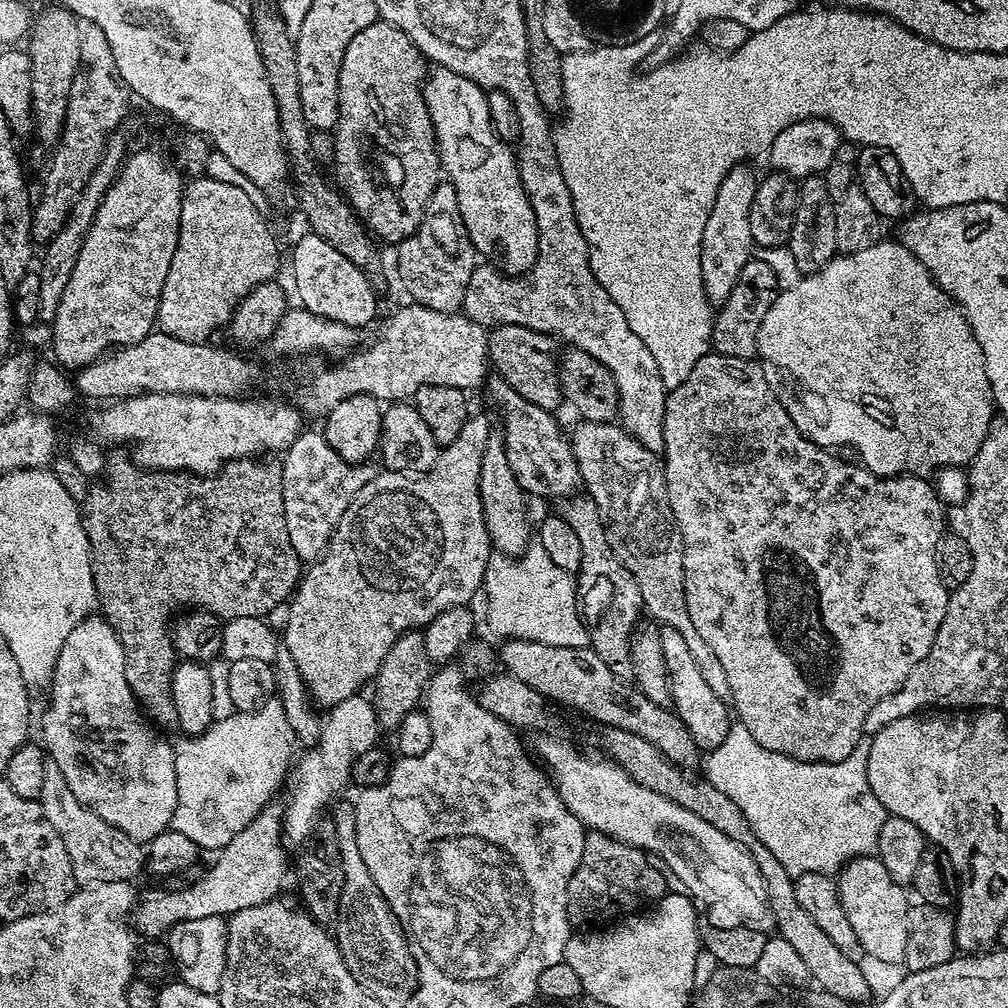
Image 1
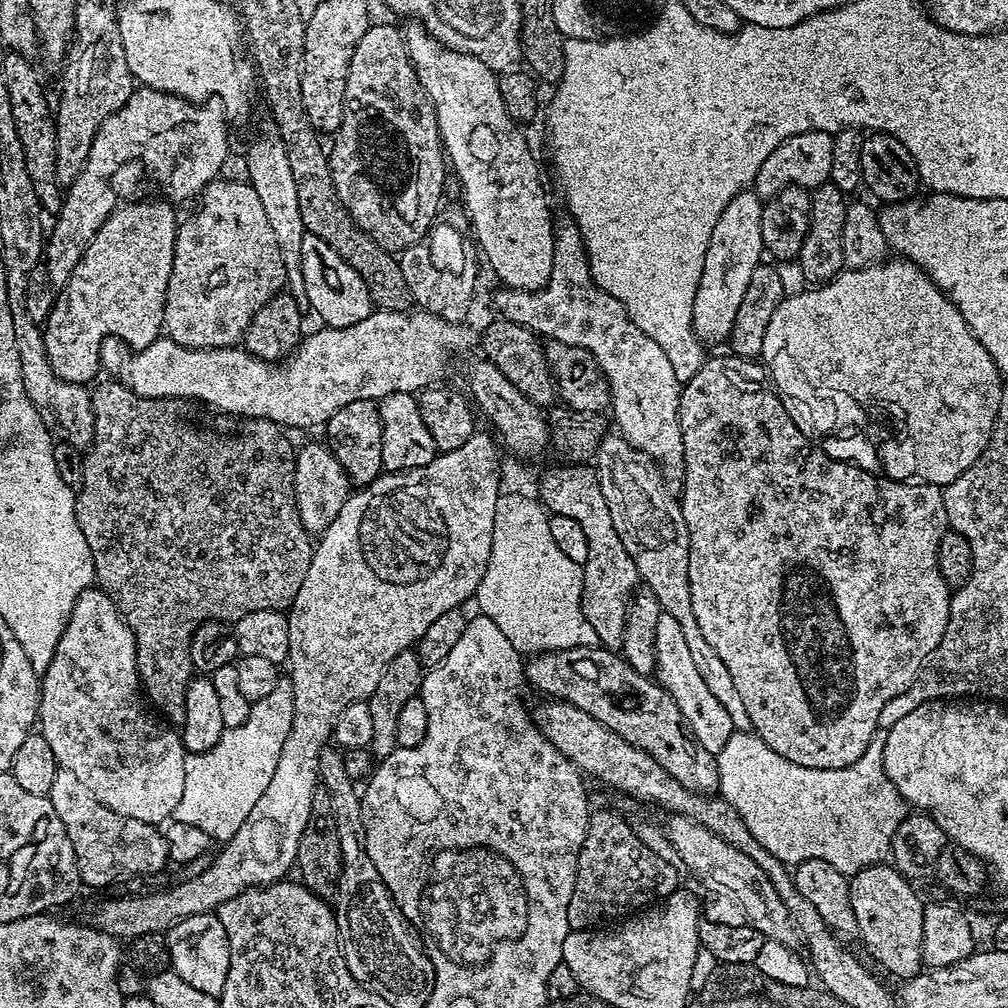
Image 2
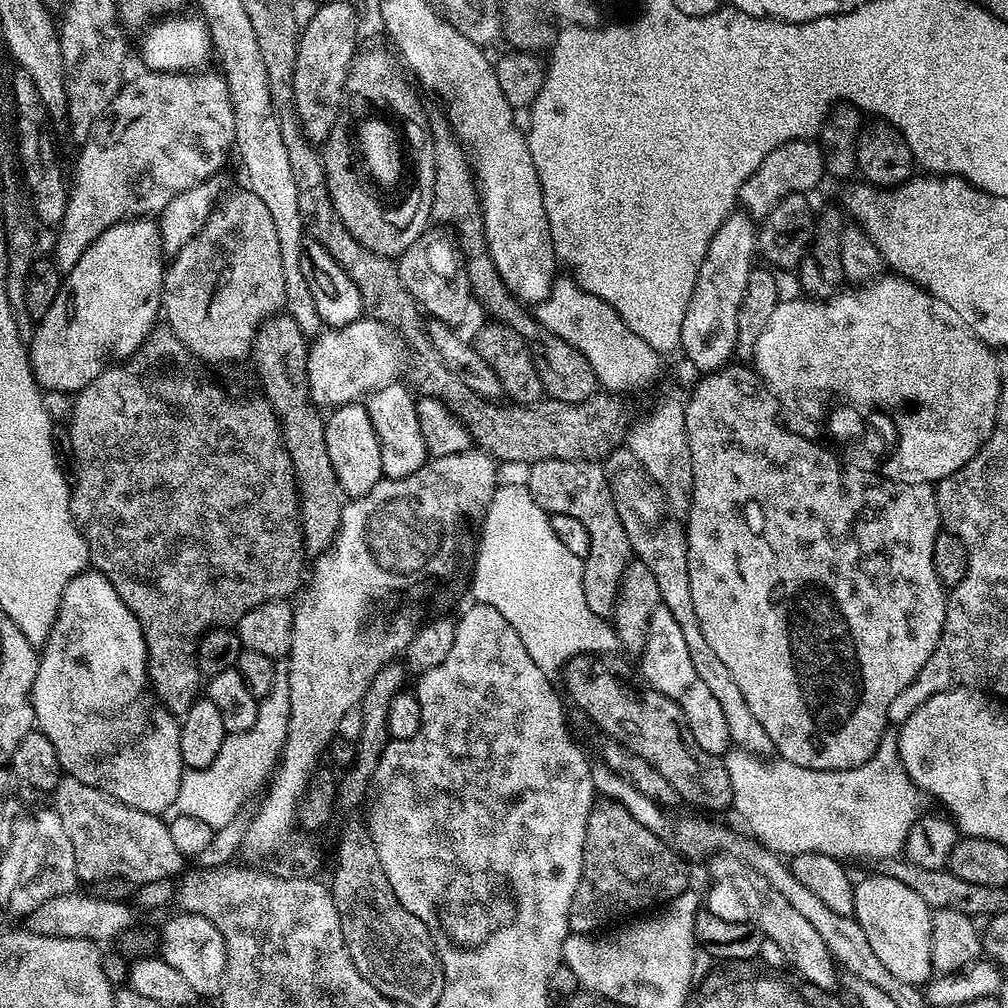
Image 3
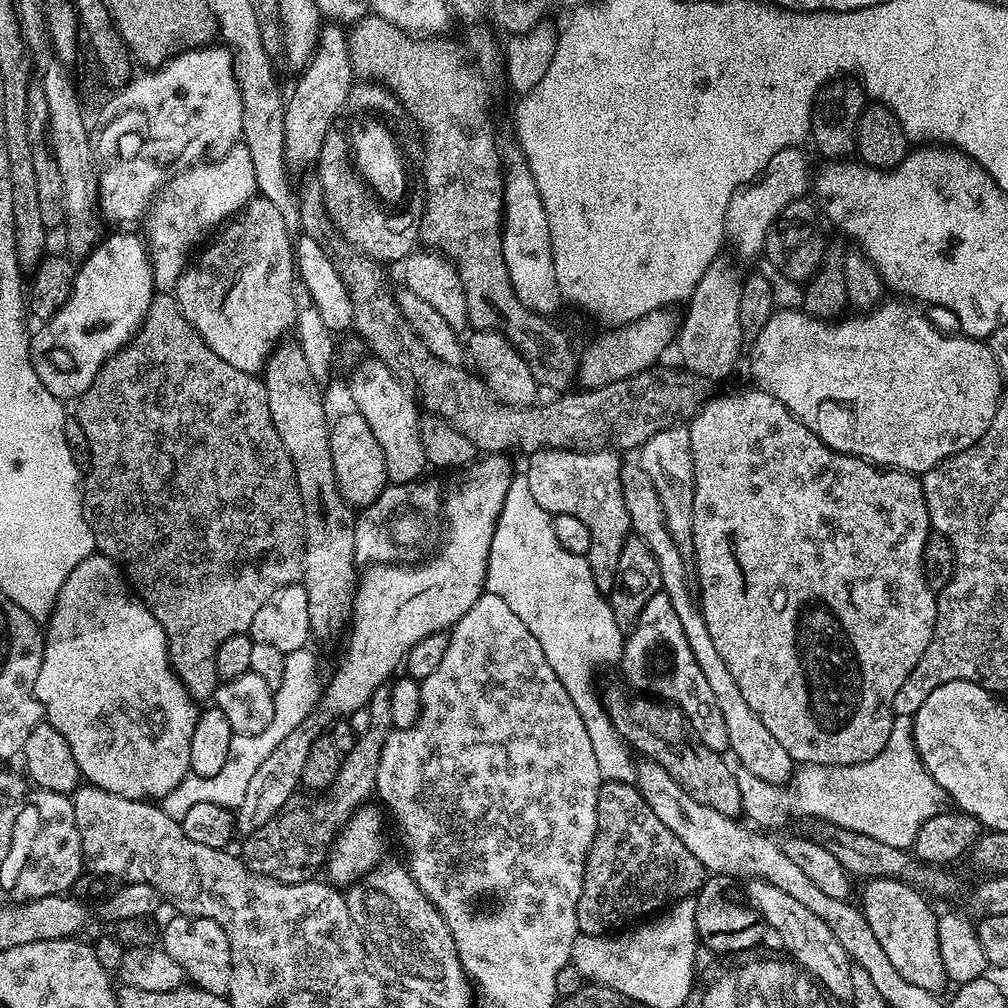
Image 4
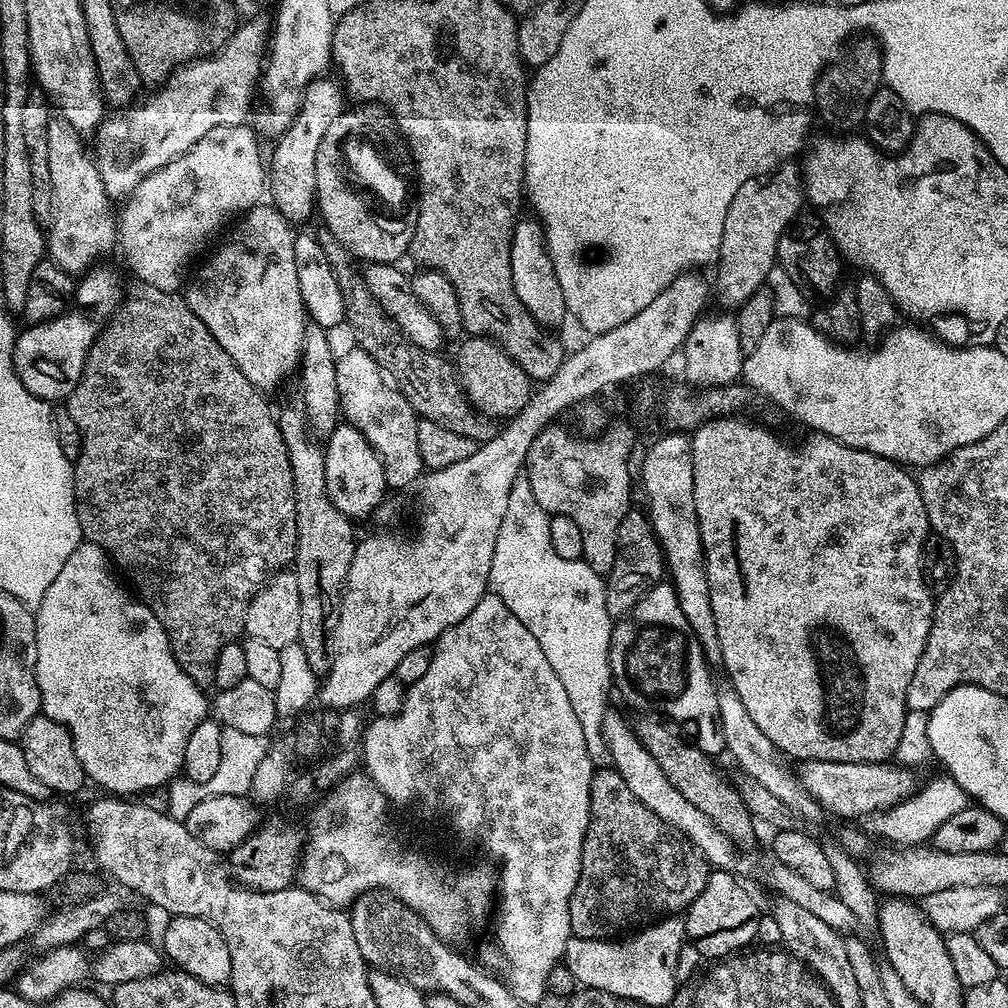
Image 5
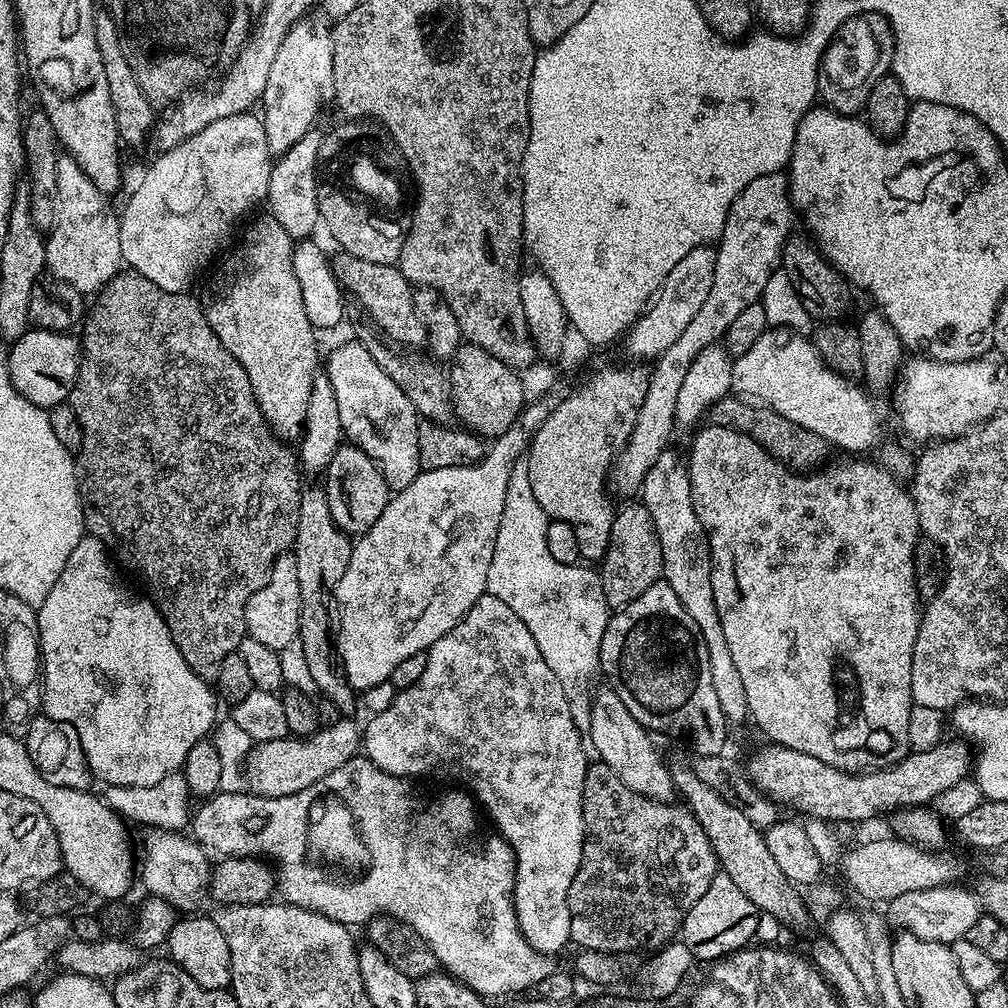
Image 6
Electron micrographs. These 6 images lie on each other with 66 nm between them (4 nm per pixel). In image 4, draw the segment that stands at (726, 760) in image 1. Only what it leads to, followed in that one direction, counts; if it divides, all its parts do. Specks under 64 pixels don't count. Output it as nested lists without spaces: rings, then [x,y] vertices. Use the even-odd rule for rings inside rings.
[[[893,715],[890,738],[886,738],[886,746],[874,758],[870,758],[861,764],[805,764],[795,769],[786,791],[788,796],[777,785],[767,784],[754,774],[743,770],[736,772],[736,785],[740,791],[740,806],[743,815],[753,820],[753,825],[764,830],[776,828],[784,820],[788,812],[788,800],[792,808],[800,816],[809,816],[812,820],[824,820],[825,825],[833,828],[841,828],[858,835],[872,838],[874,842],[882,842],[885,846],[898,846],[899,848],[911,849],[916,843],[918,830],[930,818],[945,811],[946,797],[942,786],[930,778],[930,774],[920,761],[920,755],[914,742],[912,733],[913,717]]]

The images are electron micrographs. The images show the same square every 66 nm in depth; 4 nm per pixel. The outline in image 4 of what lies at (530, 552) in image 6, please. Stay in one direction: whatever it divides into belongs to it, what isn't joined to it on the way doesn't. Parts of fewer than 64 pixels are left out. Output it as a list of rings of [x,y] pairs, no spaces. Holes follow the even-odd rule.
[[[527,486],[518,488],[506,494],[506,502],[497,518],[484,587],[502,598],[502,602],[518,614],[522,626],[534,634],[550,670],[566,690],[578,718],[582,718],[601,781],[631,785],[636,778],[636,769],[631,763],[627,764],[629,749],[614,730],[603,703],[598,699],[598,692],[592,689],[592,675],[596,668],[603,664],[615,665],[619,661],[625,633],[614,618],[607,599],[596,587],[587,559],[558,546],[552,516],[534,502]]]

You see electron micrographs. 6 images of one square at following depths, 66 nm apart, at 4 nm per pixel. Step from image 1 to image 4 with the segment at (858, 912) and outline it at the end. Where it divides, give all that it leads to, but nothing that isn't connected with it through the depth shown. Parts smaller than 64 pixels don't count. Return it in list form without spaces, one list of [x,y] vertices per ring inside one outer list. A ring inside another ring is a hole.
[[[870,880],[863,886],[863,914],[878,945],[882,946],[883,953],[890,958],[894,970],[907,983],[935,994],[942,993],[944,984],[947,985],[949,979],[942,966],[941,955],[938,954],[938,912],[931,908],[933,905],[921,892],[916,892],[897,880]]]

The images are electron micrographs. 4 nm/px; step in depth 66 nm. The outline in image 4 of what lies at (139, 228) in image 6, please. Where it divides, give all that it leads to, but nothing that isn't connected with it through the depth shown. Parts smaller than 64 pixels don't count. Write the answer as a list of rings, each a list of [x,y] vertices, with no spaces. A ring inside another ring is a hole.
[[[243,146],[233,147],[228,155],[211,162],[197,162],[177,171],[160,189],[142,220],[142,236],[152,262],[153,285],[160,290],[175,289],[181,272],[189,263],[188,251],[203,238],[204,231],[215,224],[223,225],[256,195],[248,149]]]

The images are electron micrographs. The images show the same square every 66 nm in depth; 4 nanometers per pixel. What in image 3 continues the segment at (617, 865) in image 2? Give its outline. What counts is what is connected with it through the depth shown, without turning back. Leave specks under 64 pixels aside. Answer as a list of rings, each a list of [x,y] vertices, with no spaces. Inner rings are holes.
[[[605,799],[593,804],[588,819],[588,837],[584,843],[582,874],[568,911],[569,929],[572,932],[592,934],[603,929],[600,928],[603,924],[608,924],[619,916],[631,917],[633,914],[655,909],[657,906],[667,904],[678,894],[689,891],[688,872],[684,869],[683,862],[667,848],[668,846],[665,841],[650,834],[644,826],[634,822],[632,815],[621,804]]]

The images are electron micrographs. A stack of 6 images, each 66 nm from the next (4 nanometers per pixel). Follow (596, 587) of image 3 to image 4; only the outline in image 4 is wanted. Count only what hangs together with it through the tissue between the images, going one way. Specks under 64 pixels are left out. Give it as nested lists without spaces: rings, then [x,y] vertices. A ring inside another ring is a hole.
[[[540,448],[528,460],[526,486],[538,506],[549,514],[574,514],[589,531],[588,565],[601,593],[612,590],[618,570],[618,554],[630,535],[632,520],[624,502],[624,487],[620,481],[622,460],[612,450],[602,452],[571,452],[561,448]]]

